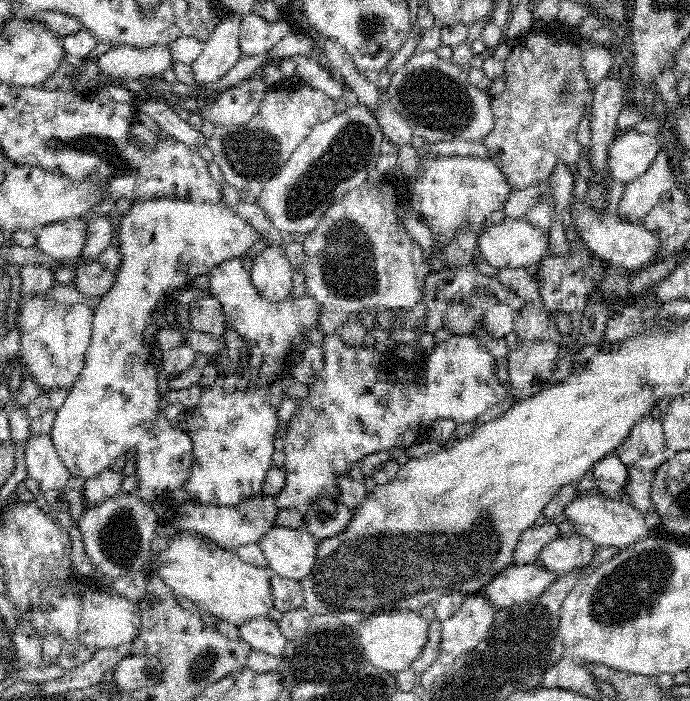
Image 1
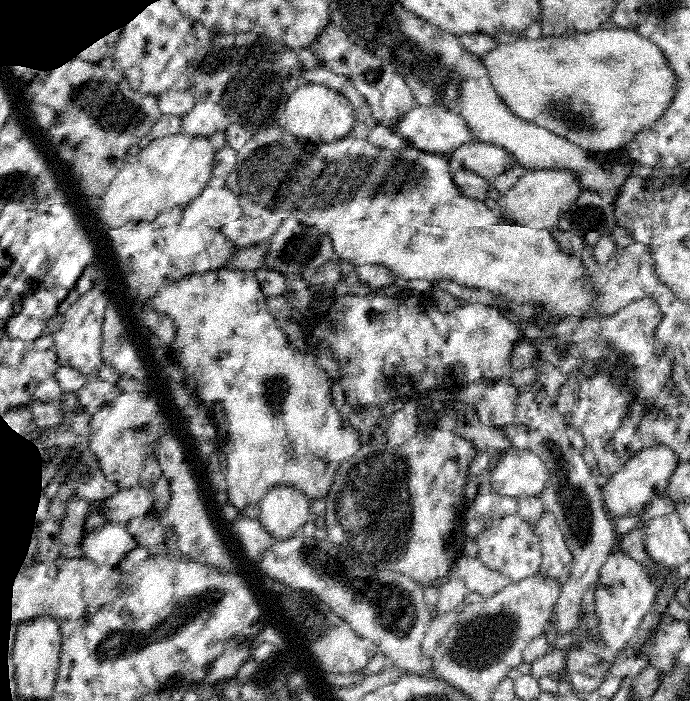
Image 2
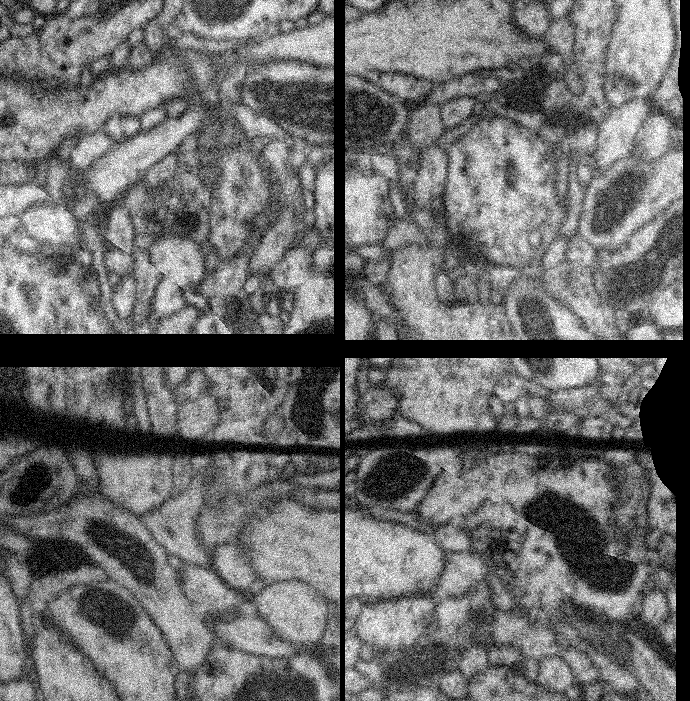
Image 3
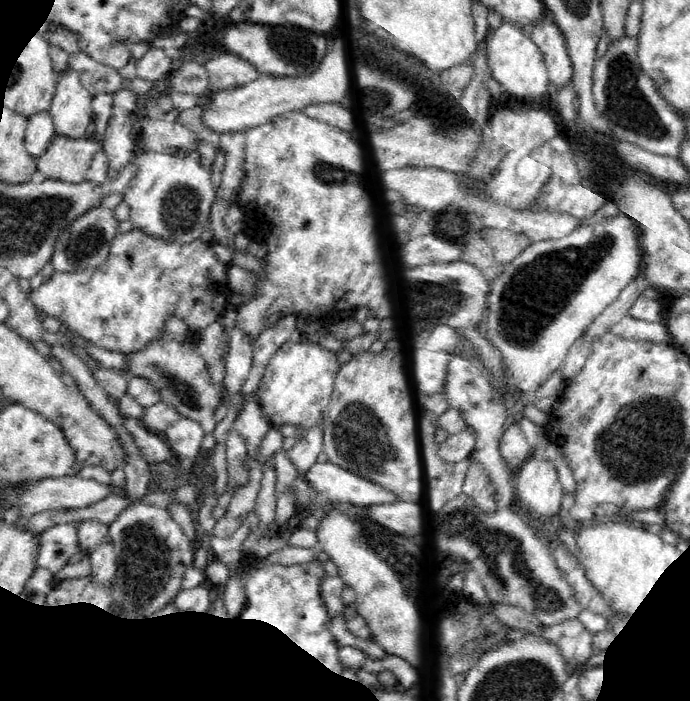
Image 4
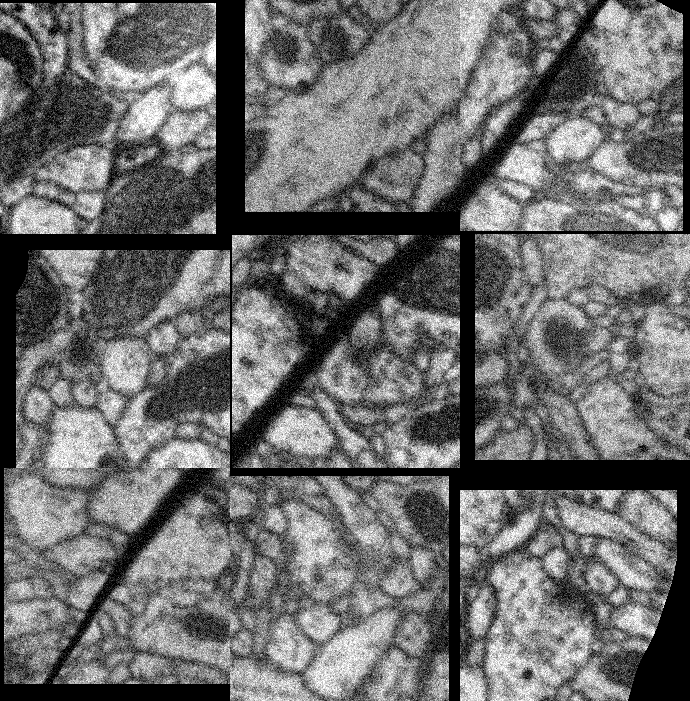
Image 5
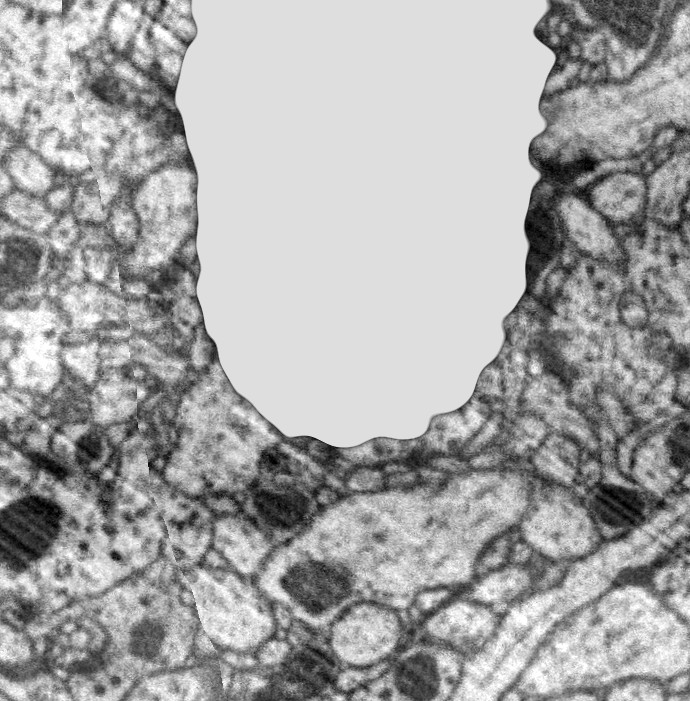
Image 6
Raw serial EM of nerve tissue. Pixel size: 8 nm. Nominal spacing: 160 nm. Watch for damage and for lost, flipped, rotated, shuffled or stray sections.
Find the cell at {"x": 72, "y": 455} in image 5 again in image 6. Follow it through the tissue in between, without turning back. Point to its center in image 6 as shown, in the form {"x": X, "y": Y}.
{"x": 224, "y": 608}

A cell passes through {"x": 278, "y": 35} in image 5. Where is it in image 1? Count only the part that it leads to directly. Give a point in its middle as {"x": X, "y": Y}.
{"x": 610, "y": 475}

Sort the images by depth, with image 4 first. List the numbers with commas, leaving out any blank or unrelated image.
4, 3, 6, 2, 1, 5

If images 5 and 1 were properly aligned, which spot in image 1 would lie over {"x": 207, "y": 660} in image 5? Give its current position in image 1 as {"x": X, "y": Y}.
{"x": 12, "y": 313}

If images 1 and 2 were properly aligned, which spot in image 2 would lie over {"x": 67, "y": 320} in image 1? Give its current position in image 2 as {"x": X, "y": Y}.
{"x": 117, "y": 464}

